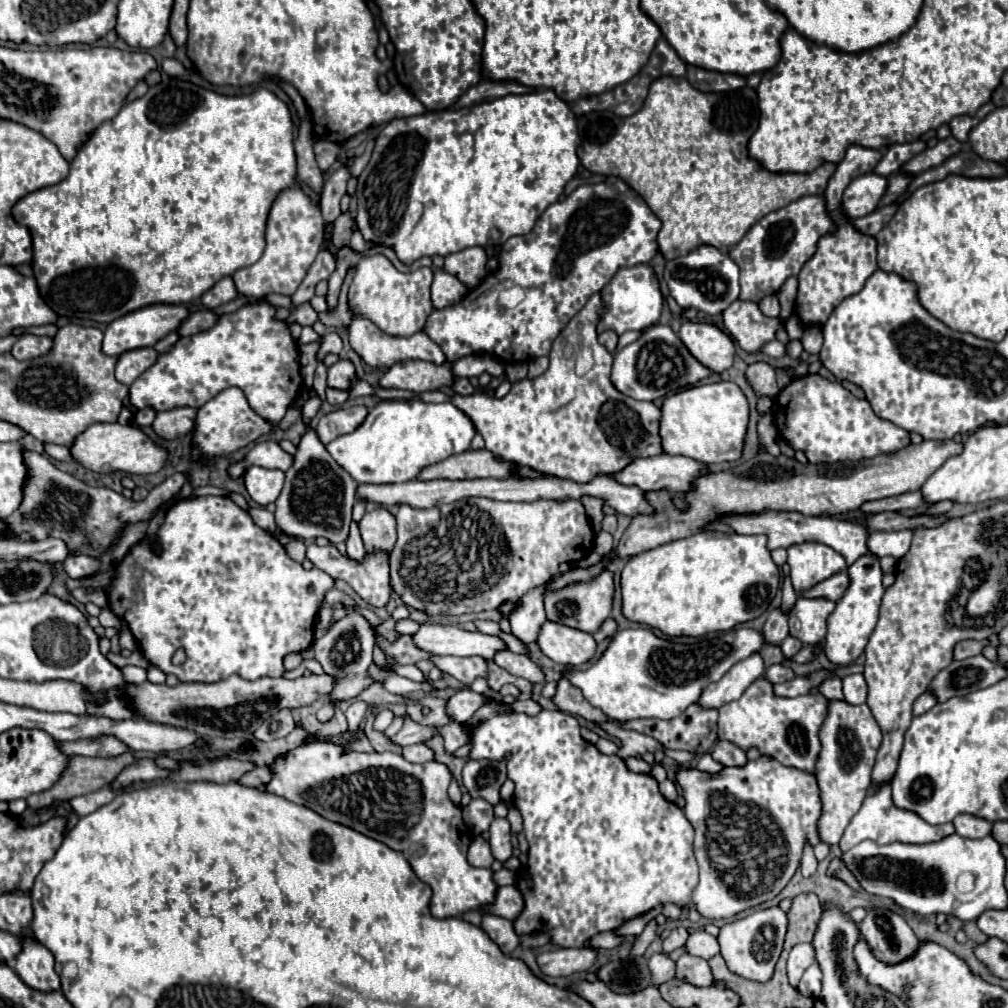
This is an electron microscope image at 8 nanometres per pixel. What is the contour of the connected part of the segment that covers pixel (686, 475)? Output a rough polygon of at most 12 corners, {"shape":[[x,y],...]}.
{"shape":[[635,458],[611,476],[641,490],[687,492],[705,472],[693,458]]}

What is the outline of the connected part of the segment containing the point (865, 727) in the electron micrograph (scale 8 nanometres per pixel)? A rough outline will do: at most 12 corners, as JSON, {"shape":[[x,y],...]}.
{"shape":[[829,700],[815,778],[821,840],[859,812],[883,732],[867,704]]}

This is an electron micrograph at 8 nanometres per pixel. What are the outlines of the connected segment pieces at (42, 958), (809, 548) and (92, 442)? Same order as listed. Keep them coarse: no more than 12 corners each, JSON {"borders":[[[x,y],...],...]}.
{"borders":[[[31,938],[13,968],[29,988],[61,990],[53,954]],[[817,542],[787,548],[797,594],[839,570],[845,558]],[[95,422],[73,440],[99,474],[149,474],[167,452],[139,428]]]}

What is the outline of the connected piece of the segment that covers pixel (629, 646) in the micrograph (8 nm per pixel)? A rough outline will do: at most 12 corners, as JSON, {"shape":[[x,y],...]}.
{"shape":[[741,628],[613,636],[569,680],[611,720],[675,718],[767,646]]}

